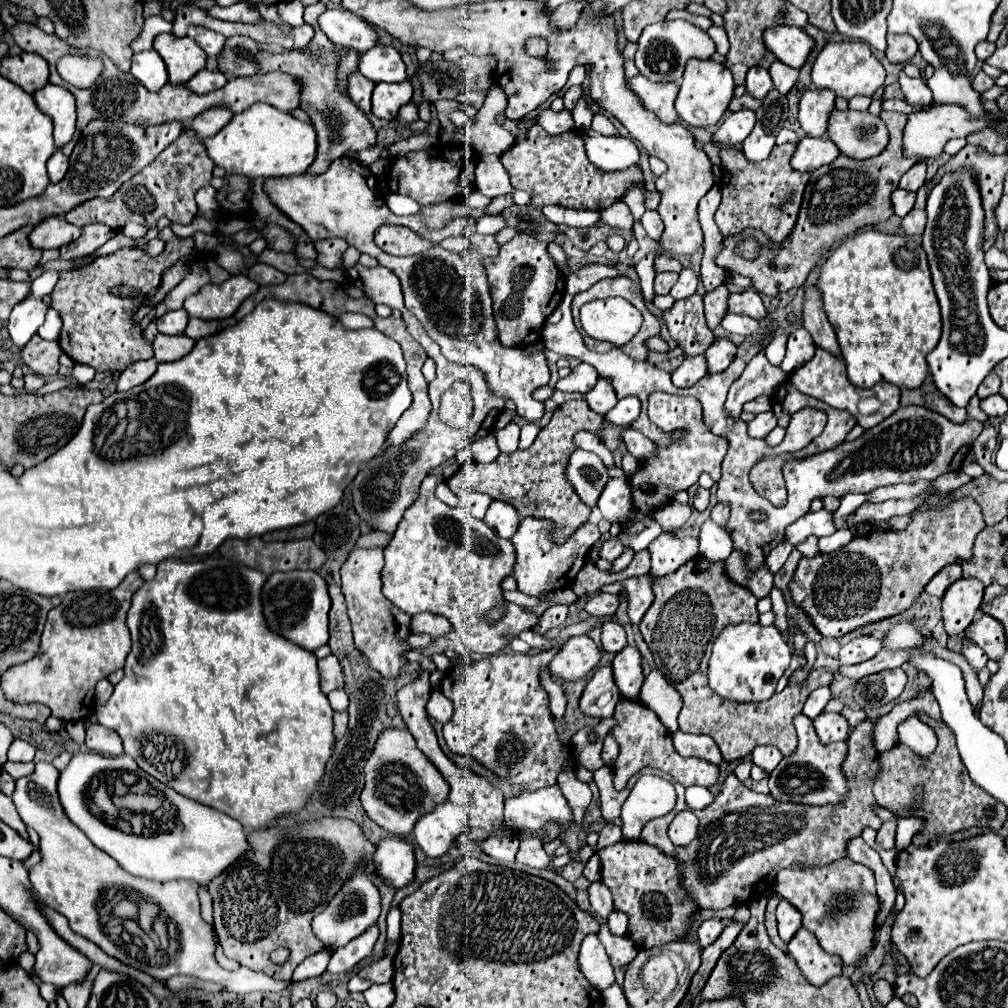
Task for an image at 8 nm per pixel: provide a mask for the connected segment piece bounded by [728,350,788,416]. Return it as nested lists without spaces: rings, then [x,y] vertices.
[[[760,350],[746,366],[744,374],[730,386],[728,392],[728,408],[732,410],[732,416],[740,416],[742,406],[756,396],[772,396],[782,382],[786,382],[788,377],[780,370],[779,366],[774,366],[768,362],[764,356],[764,350]]]

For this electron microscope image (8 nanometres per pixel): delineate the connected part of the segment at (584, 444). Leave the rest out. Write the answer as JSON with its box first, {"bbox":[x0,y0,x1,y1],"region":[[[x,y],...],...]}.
{"bbox":[574,430,614,466],"region":[[[580,430],[580,432],[574,436],[574,444],[576,444],[576,448],[580,448],[580,450],[594,452],[606,466],[614,466],[614,460],[612,460],[610,450],[602,444],[602,440],[600,440],[596,434],[586,432],[586,430]]]}

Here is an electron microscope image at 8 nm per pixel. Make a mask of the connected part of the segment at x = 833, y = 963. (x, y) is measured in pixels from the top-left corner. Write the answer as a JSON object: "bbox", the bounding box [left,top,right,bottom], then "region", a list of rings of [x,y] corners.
{"bbox":[788,928,842,984],"region":[[[800,928],[794,934],[794,938],[788,942],[788,952],[810,984],[826,984],[828,978],[842,974],[840,956],[824,952],[812,932],[806,928]]]}

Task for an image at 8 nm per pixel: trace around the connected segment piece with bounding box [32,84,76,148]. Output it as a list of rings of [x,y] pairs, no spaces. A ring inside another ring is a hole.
[[[46,84],[38,92],[34,92],[32,98],[34,98],[36,106],[44,114],[48,114],[52,118],[56,146],[62,148],[64,144],[68,144],[72,140],[74,126],[76,126],[76,102],[74,102],[74,96],[62,86]]]

